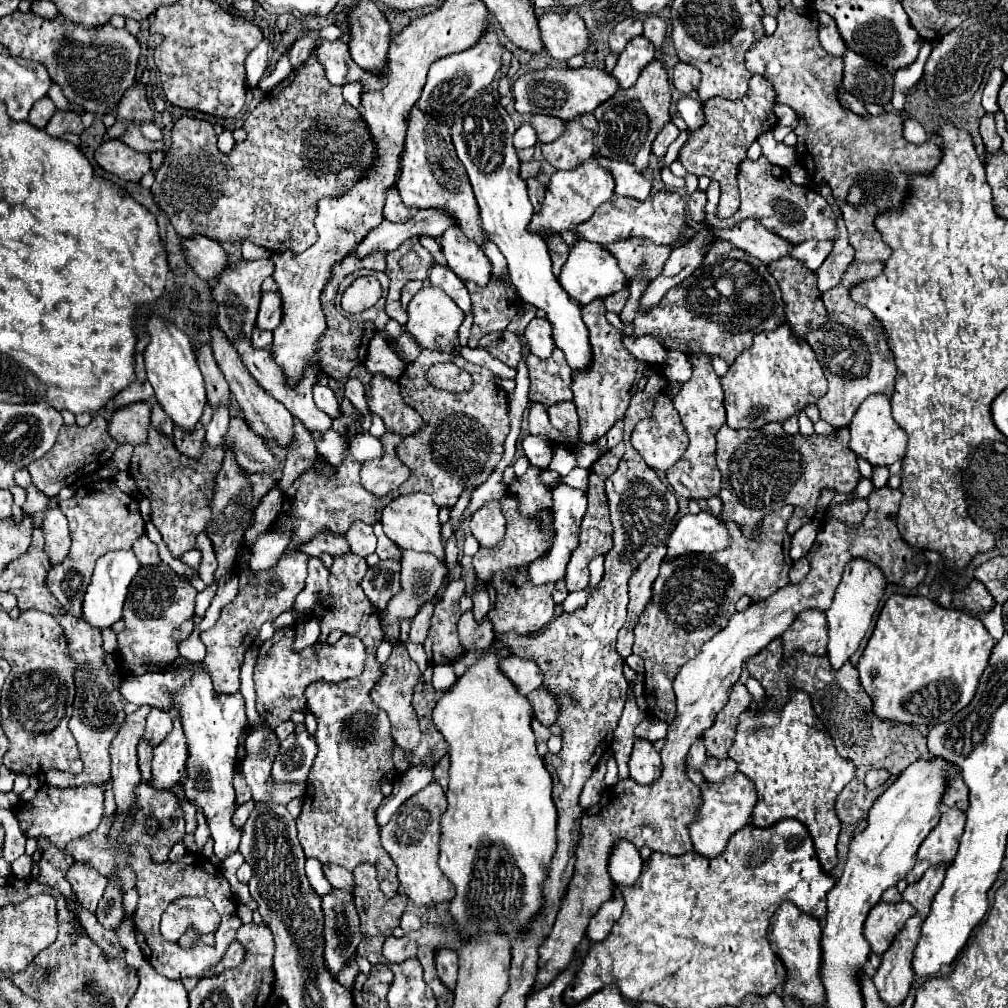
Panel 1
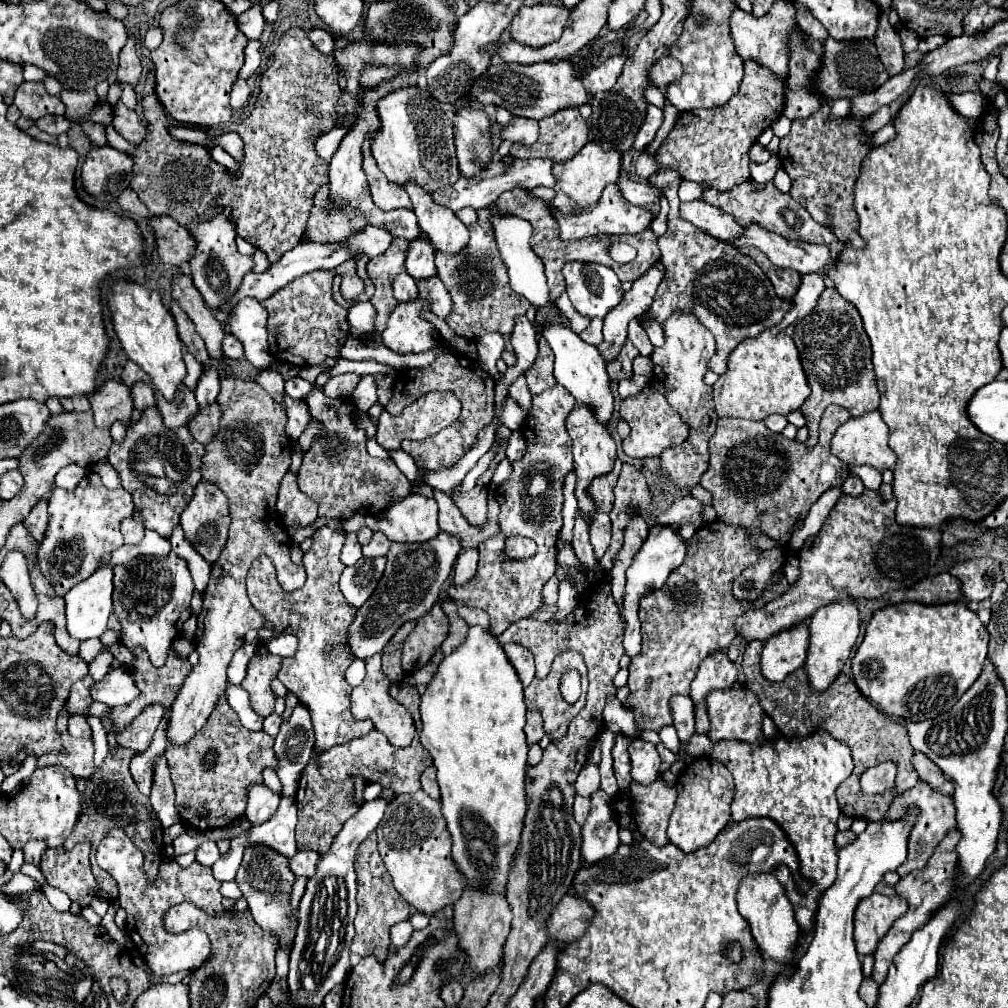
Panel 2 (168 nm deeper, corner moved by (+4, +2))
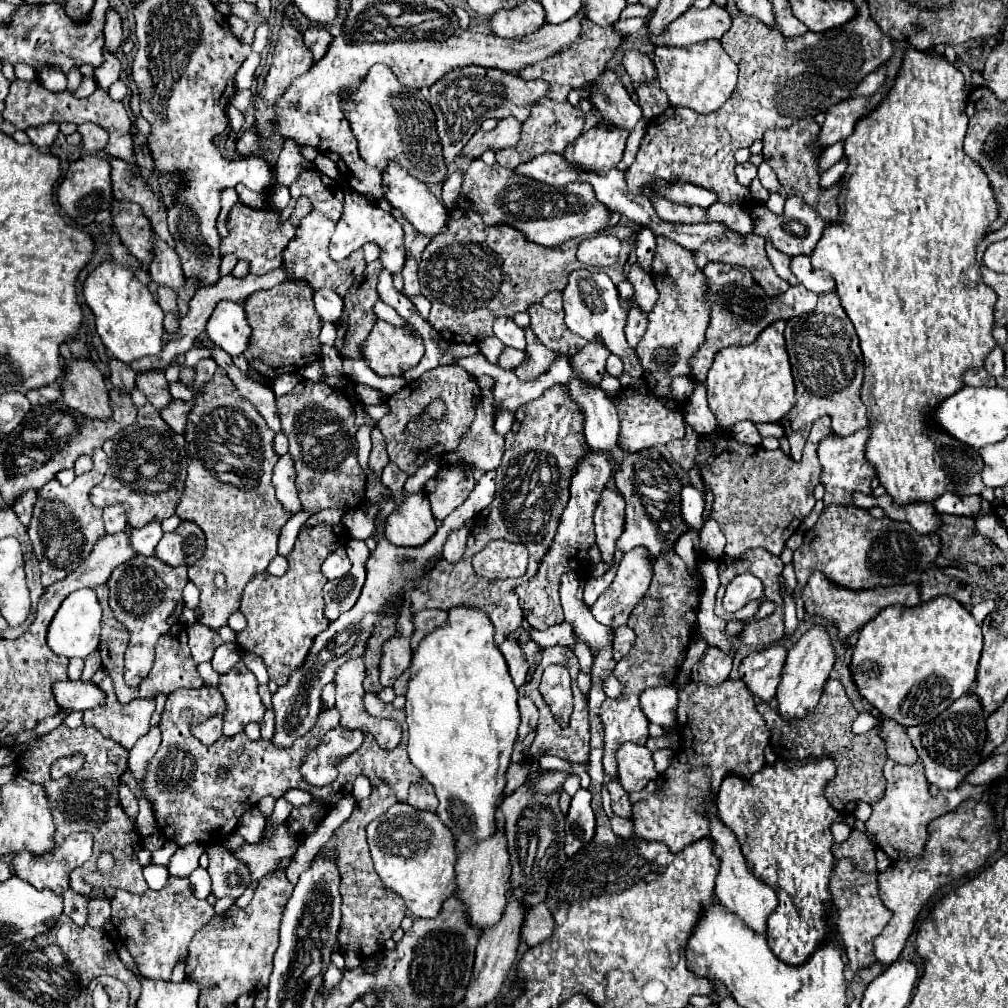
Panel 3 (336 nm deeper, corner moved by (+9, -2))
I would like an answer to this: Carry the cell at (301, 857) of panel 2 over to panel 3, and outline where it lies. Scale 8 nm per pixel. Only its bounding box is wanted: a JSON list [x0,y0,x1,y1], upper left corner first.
[230,796,296,907]

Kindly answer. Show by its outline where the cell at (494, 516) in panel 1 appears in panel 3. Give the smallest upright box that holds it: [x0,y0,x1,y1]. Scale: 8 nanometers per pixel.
[424,462,476,520]

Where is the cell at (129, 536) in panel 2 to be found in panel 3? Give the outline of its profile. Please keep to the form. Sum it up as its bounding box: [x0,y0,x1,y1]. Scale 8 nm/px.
[102,506,128,534]

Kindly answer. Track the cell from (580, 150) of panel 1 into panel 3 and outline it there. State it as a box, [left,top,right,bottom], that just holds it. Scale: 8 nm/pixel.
[496,98,584,170]

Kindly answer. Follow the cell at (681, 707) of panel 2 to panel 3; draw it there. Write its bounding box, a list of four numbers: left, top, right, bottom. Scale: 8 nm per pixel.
[640,686,678,728]

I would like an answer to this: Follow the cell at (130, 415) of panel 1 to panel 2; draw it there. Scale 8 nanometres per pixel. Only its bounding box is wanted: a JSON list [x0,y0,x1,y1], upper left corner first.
[89,382,133,428]

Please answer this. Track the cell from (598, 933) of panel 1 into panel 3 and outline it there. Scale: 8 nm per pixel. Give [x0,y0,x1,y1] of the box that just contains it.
[520,904,554,946]

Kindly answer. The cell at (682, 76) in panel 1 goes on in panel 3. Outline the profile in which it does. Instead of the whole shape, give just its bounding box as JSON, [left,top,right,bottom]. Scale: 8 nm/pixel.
[622,50,656,84]

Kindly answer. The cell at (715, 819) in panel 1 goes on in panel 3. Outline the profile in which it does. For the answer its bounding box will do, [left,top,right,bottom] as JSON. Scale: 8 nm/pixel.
[632,754,710,852]

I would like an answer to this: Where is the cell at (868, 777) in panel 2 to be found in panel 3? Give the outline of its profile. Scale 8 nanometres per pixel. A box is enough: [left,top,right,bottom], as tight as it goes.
[866,760,984,862]

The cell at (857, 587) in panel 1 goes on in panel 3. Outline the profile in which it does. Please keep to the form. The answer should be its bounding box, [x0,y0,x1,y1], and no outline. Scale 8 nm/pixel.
[776,626,834,720]

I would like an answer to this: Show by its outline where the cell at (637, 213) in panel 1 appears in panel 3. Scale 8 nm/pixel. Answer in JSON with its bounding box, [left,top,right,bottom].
[462,158,610,248]

